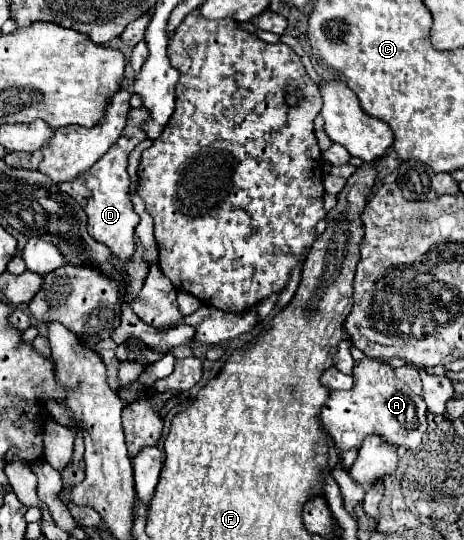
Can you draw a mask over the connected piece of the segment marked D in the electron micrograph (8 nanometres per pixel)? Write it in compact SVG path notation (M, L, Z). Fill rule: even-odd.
M138 107L138 109L130 109L128 111L128 123L120 135L120 139L108 149L108 153L98 159L88 171L84 171L82 175L78 175L74 181L70 183L60 183L58 187L68 193L70 197L74 197L80 207L86 211L88 215L88 233L108 245L112 249L112 253L116 253L122 261L130 259L132 253L134 253L134 229L140 221L140 217L136 215L134 207L132 207L132 201L130 201L130 195L128 195L128 189L130 189L130 177L128 177L128 155L132 153L132 149L146 139L146 133L144 133L144 125L148 123L150 119L150 113L148 109L144 107Z

